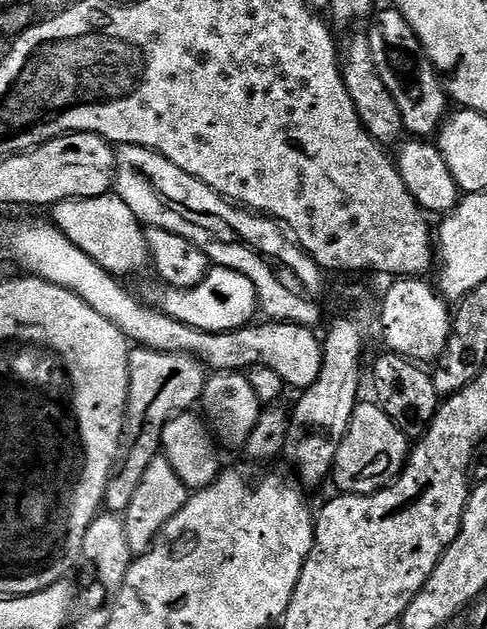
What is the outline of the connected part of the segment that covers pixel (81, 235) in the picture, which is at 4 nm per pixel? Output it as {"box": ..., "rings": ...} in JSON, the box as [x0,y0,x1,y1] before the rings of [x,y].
{"box":[51,194,150,278],"rings":[[[115,194],[99,196],[98,198],[78,198],[77,200],[63,200],[51,205],[51,223],[59,228],[78,250],[90,254],[98,266],[102,266],[107,272],[112,273],[117,278],[125,278],[131,272],[136,272],[139,268],[148,268],[150,259],[148,256],[148,243],[144,237],[146,228],[122,202],[122,198]]]}

